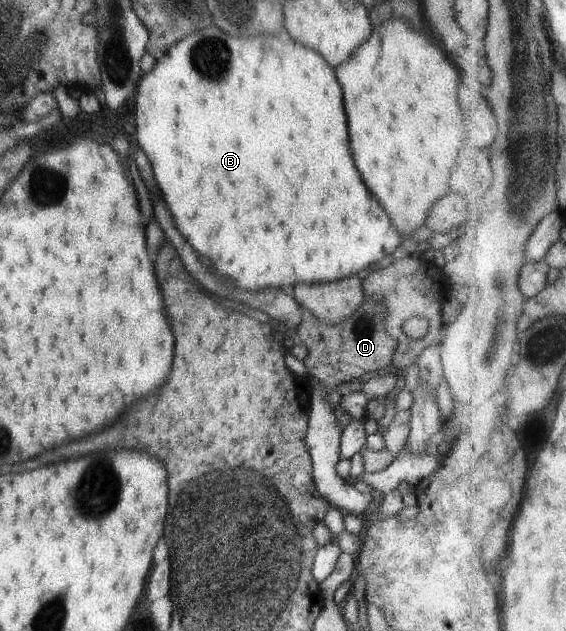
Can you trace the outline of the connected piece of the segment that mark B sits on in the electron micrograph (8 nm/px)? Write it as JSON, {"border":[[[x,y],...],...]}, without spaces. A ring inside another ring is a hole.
{"border":[[[213,23],[211,26],[192,32],[183,40],[175,43],[159,59],[149,74],[140,78],[135,95],[135,128],[137,128],[137,144],[147,156],[157,188],[163,194],[163,200],[169,208],[173,222],[187,242],[209,262],[213,264],[221,278],[231,278],[241,290],[269,290],[269,288],[285,288],[295,284],[311,284],[311,282],[334,283],[353,275],[363,275],[375,266],[381,258],[395,252],[402,242],[400,234],[389,222],[385,210],[377,204],[377,200],[365,188],[347,140],[347,124],[341,100],[341,86],[335,80],[333,70],[325,64],[325,59],[310,48],[294,43],[283,32],[283,40],[269,36],[269,46],[263,46],[263,38],[233,38]]]}

